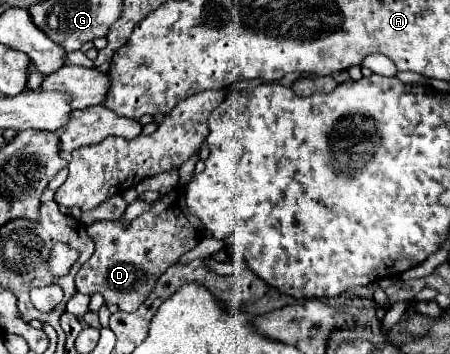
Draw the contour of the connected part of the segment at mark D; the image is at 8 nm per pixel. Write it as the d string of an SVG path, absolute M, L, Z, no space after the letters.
M179 185L163 199L155 201L151 211L135 217L127 227L119 221L95 221L87 225L89 235L97 243L93 257L77 271L77 293L103 295L105 303L117 305L121 311L133 313L155 287L157 279L187 251L203 239L203 223L187 211L185 187Z

